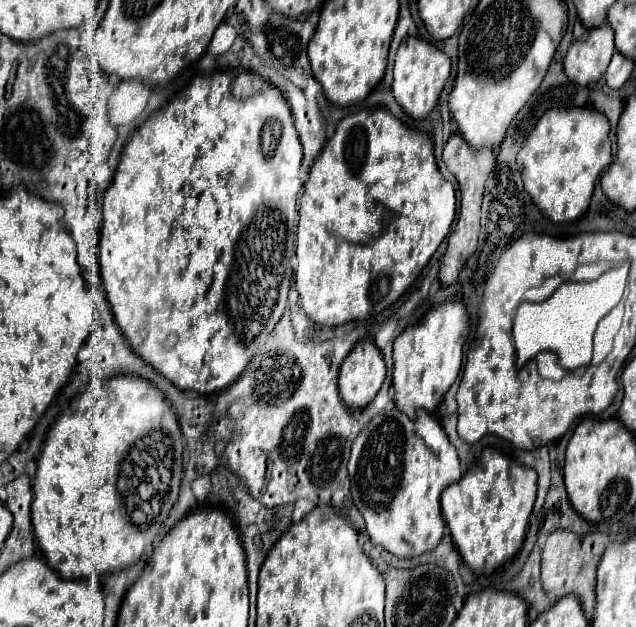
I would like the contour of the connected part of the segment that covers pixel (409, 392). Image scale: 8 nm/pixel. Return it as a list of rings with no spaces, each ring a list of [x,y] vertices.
[[[459,298],[449,300],[431,312],[425,318],[405,328],[393,348],[393,390],[395,390],[395,406],[399,412],[407,416],[417,416],[417,410],[427,410],[433,414],[443,402],[445,392],[455,382],[461,360],[463,360],[463,342],[469,334],[469,316]]]

